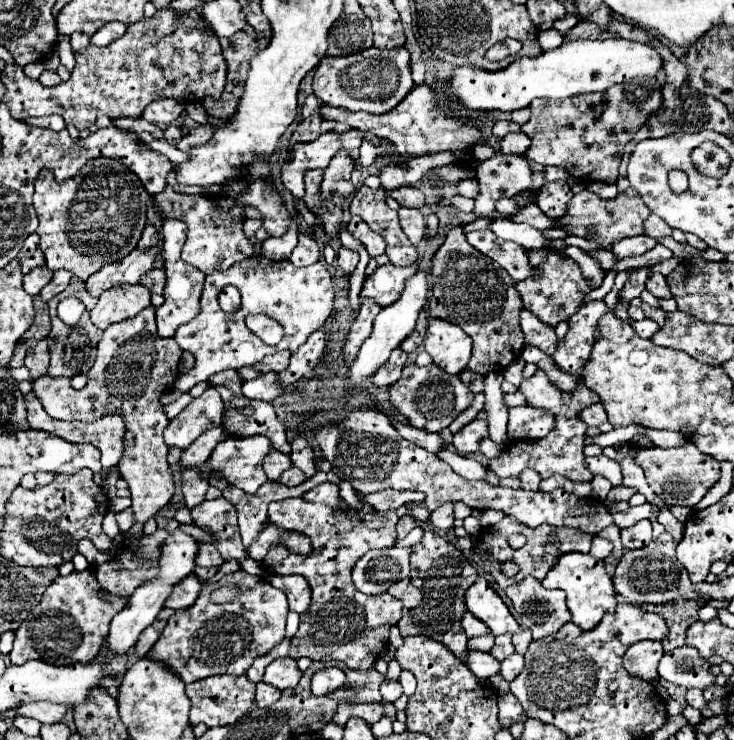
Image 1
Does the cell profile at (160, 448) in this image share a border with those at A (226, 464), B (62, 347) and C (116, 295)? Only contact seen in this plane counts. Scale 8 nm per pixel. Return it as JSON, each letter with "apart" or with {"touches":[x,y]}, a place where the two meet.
{"A":"apart","B":{"touches":[95,352]},"C":{"touches":[128,318]}}

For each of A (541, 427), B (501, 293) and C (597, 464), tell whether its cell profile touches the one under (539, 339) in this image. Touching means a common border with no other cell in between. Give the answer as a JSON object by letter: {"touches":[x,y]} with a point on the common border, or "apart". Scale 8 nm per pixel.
{"A":"apart","B":{"touches":[521,329]},"C":"apart"}

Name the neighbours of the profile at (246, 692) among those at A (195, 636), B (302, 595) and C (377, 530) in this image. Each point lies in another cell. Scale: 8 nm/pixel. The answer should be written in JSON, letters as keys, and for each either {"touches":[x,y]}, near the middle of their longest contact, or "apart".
{"A":{"touches":[216,675]},"B":"apart","C":{"touches":[250,680]}}

